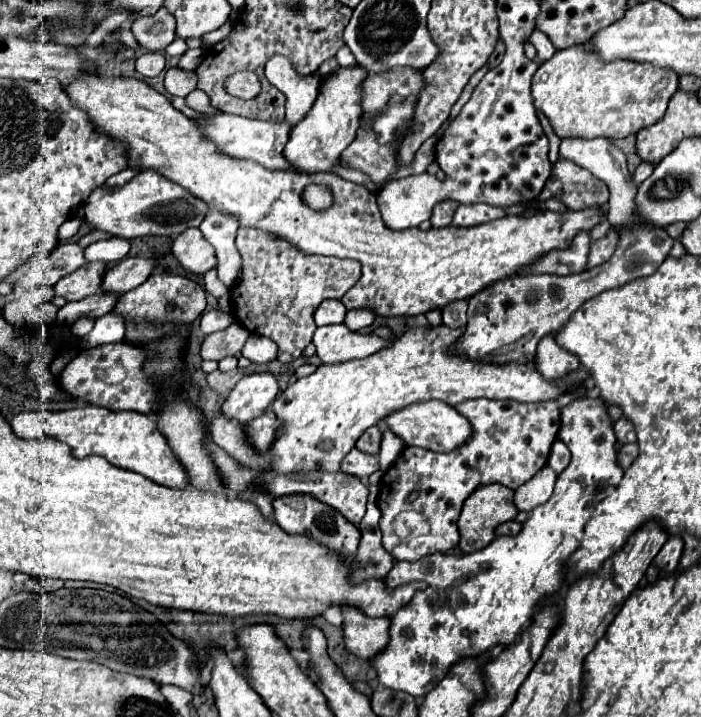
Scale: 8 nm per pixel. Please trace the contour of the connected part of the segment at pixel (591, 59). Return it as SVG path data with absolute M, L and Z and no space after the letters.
M582 43L556 51L550 61L538 67L538 71L532 77L532 83L534 83L534 107L540 109L550 119L558 137L624 139L630 133L638 133L642 127L654 125L656 121L660 121L660 117L664 117L668 101L678 89L678 75L672 73L672 69L660 69L658 65L644 65L636 61L600 61L594 49L588 43Z

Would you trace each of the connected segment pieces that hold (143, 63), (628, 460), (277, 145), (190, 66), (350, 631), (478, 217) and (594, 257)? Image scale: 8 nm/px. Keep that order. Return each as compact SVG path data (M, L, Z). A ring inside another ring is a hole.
M146 53L136 59L136 71L144 77L156 77L164 69L164 57L160 53Z
M638 443L622 445L618 451L618 463L622 469L628 469L636 457L638 457Z
M204 115L204 121L196 121L196 125L204 131L204 135L218 145L218 149L230 157L236 159L252 159L264 165L266 169L290 169L292 165L284 157L284 145L290 135L290 125L286 121L272 123L272 121L258 121L258 119L246 119L240 115Z
M188 49L188 51L180 57L180 61L178 61L176 67L182 69L182 71L194 71L194 69L200 65L202 55L204 55L204 49Z
M342 609L346 649L360 659L372 659L382 653L390 641L390 619L370 619L356 609Z
M484 203L460 205L456 209L456 213L454 213L452 225L456 225L456 227L474 227L474 225L480 225L480 223L488 223L488 221L500 219L504 215L506 215L504 209L492 207L492 205L484 205Z
M610 229L608 237L598 239L598 241L592 241L590 253L588 253L588 265L586 265L586 271L592 269L592 267L596 267L596 265L606 263L606 261L612 257L616 245L618 245L618 233L616 233L616 229Z

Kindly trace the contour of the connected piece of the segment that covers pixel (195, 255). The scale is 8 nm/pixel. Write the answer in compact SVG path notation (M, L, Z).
M186 229L172 243L172 255L186 271L204 275L218 263L214 247L202 237L200 229Z

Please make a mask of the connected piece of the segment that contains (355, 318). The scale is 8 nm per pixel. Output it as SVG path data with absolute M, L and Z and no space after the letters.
M354 309L354 311L348 311L346 315L346 325L352 329L352 331L362 331L362 329L368 329L376 319L376 313L372 313L370 309Z

